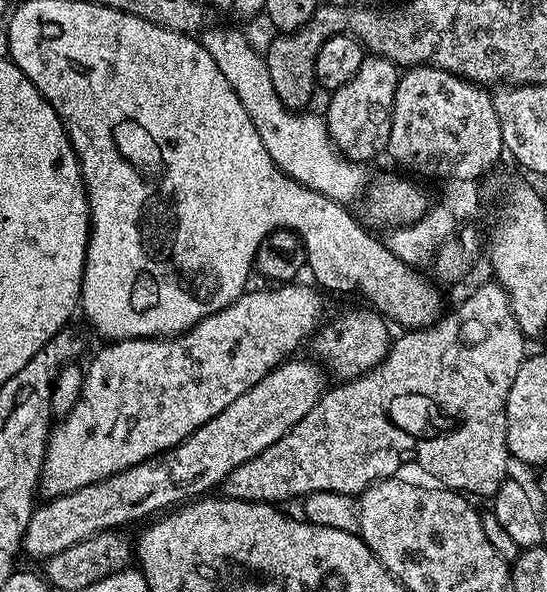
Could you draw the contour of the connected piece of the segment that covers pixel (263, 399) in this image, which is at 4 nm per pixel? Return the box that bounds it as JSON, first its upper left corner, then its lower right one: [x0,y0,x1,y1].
[22,360,325,560]

